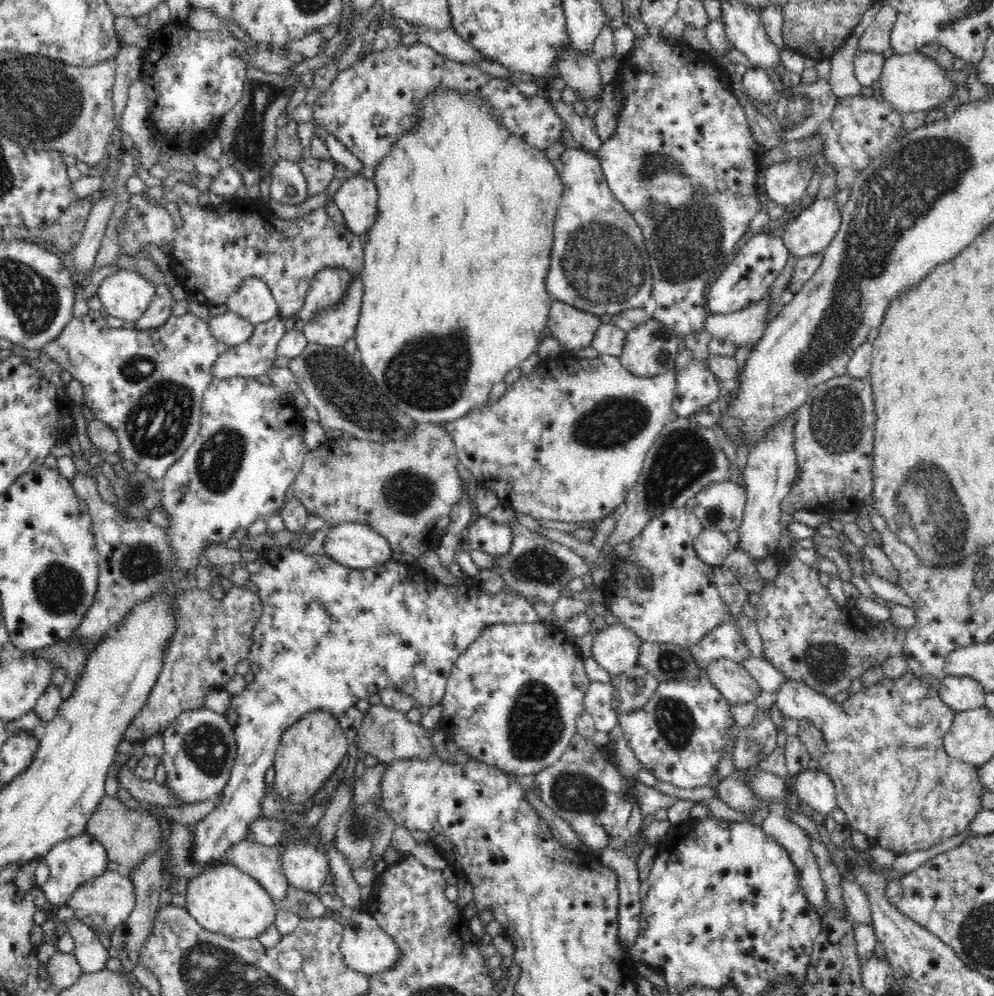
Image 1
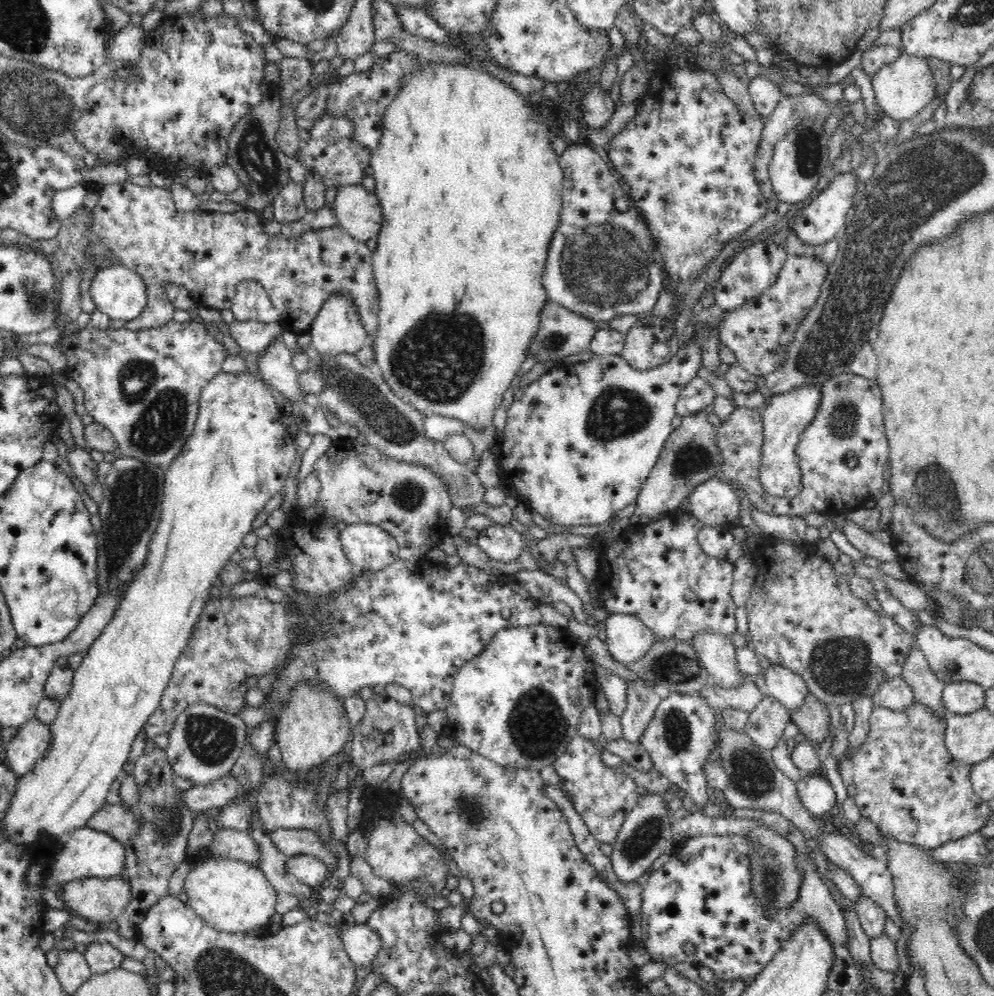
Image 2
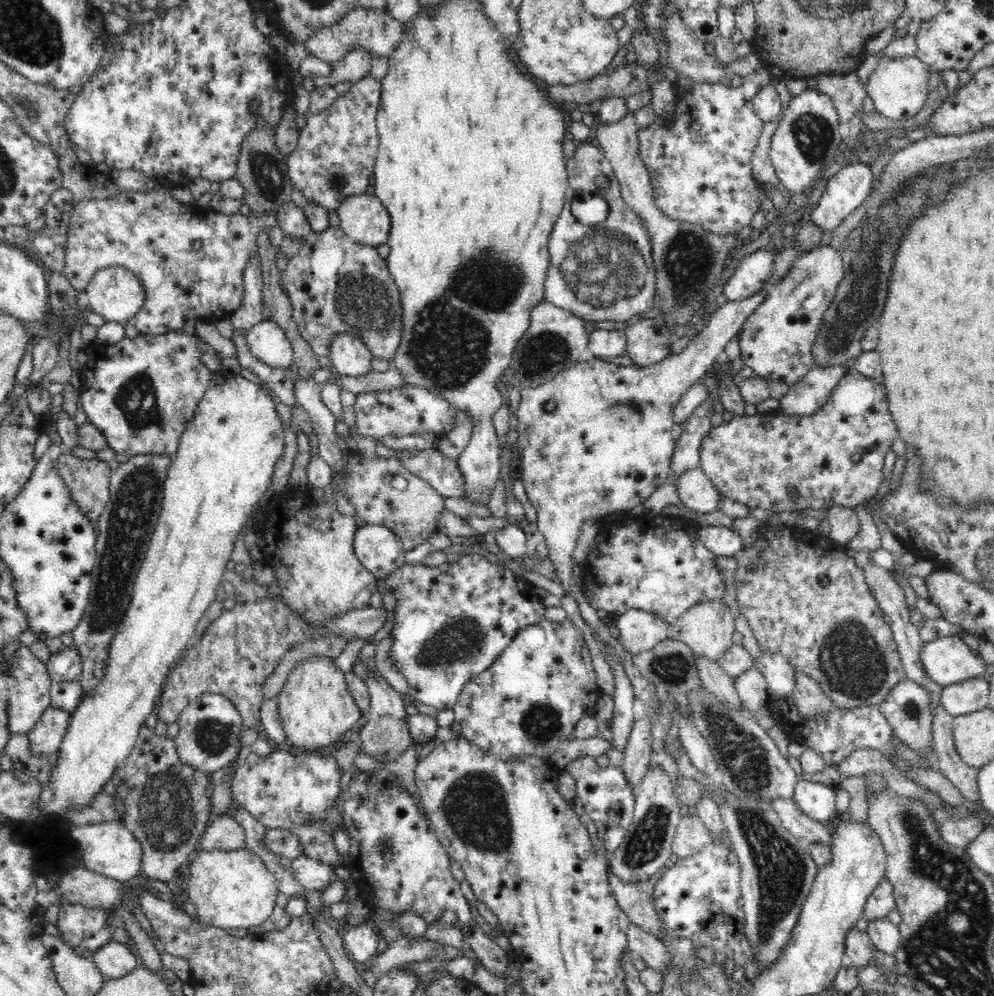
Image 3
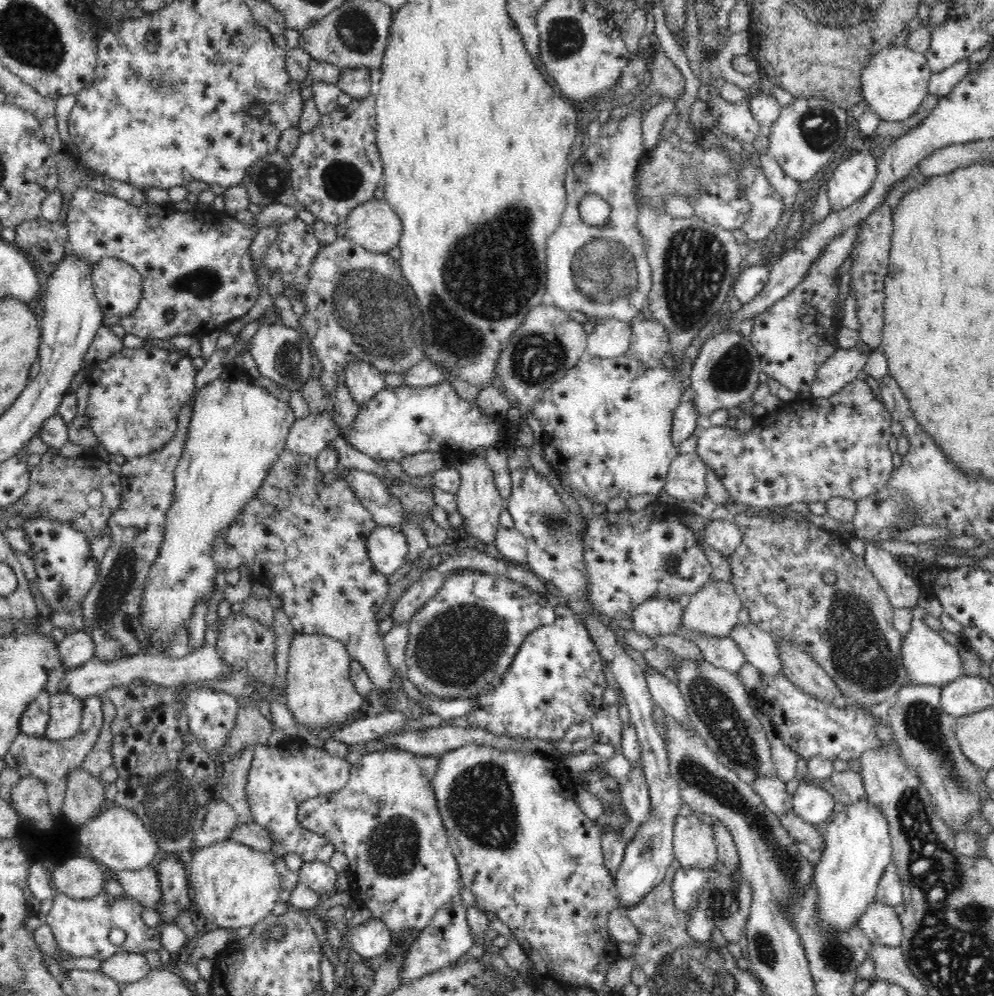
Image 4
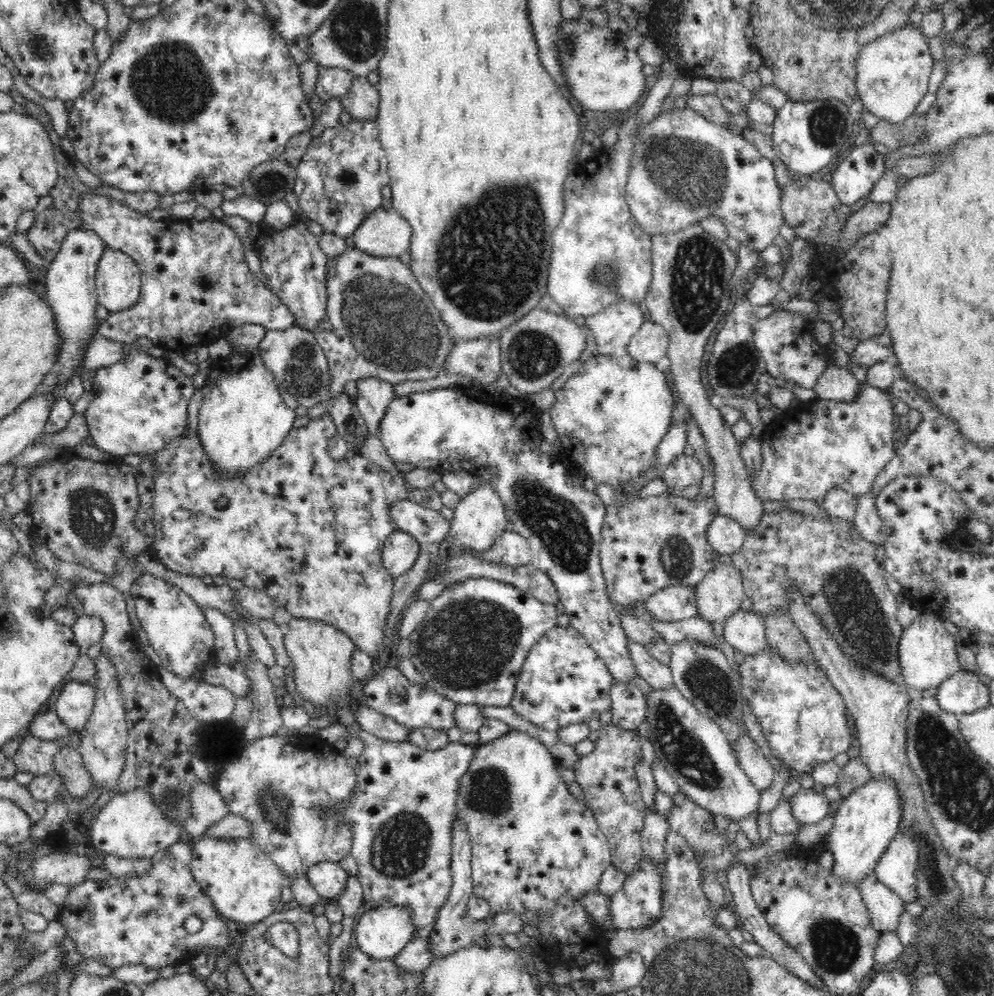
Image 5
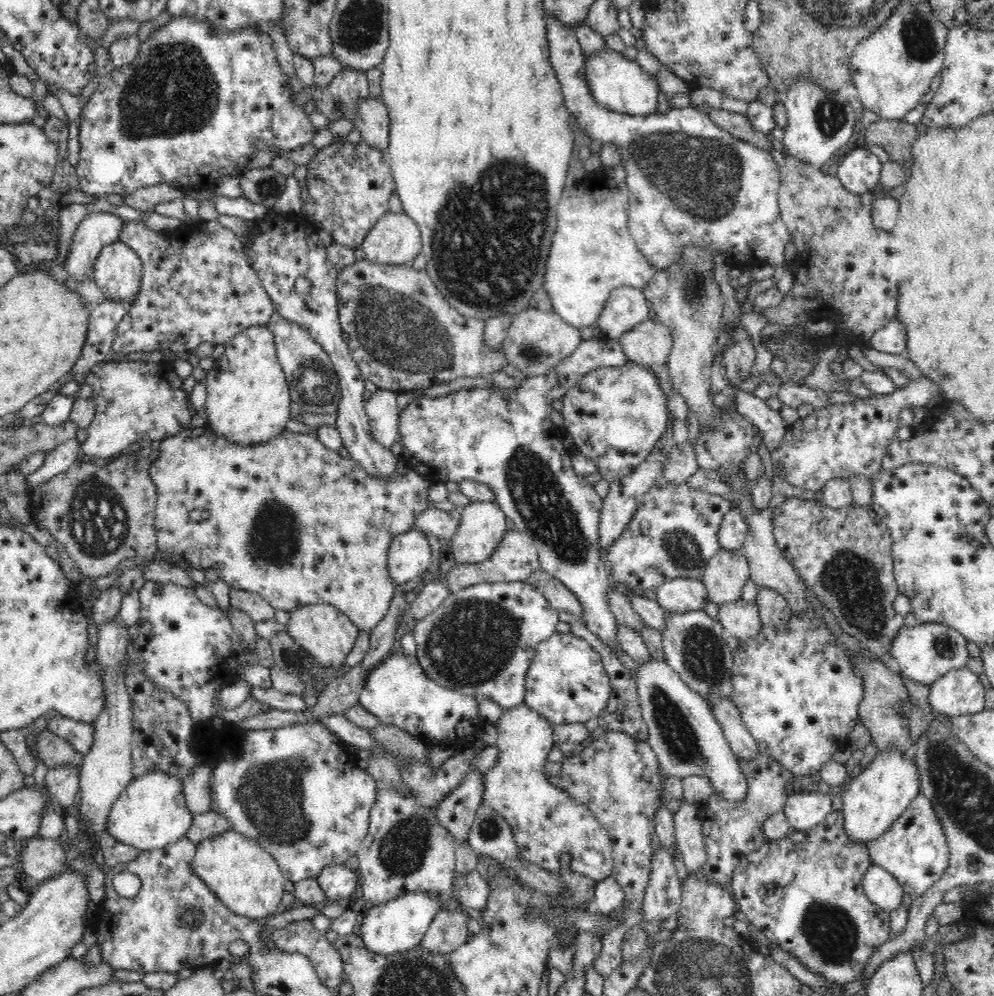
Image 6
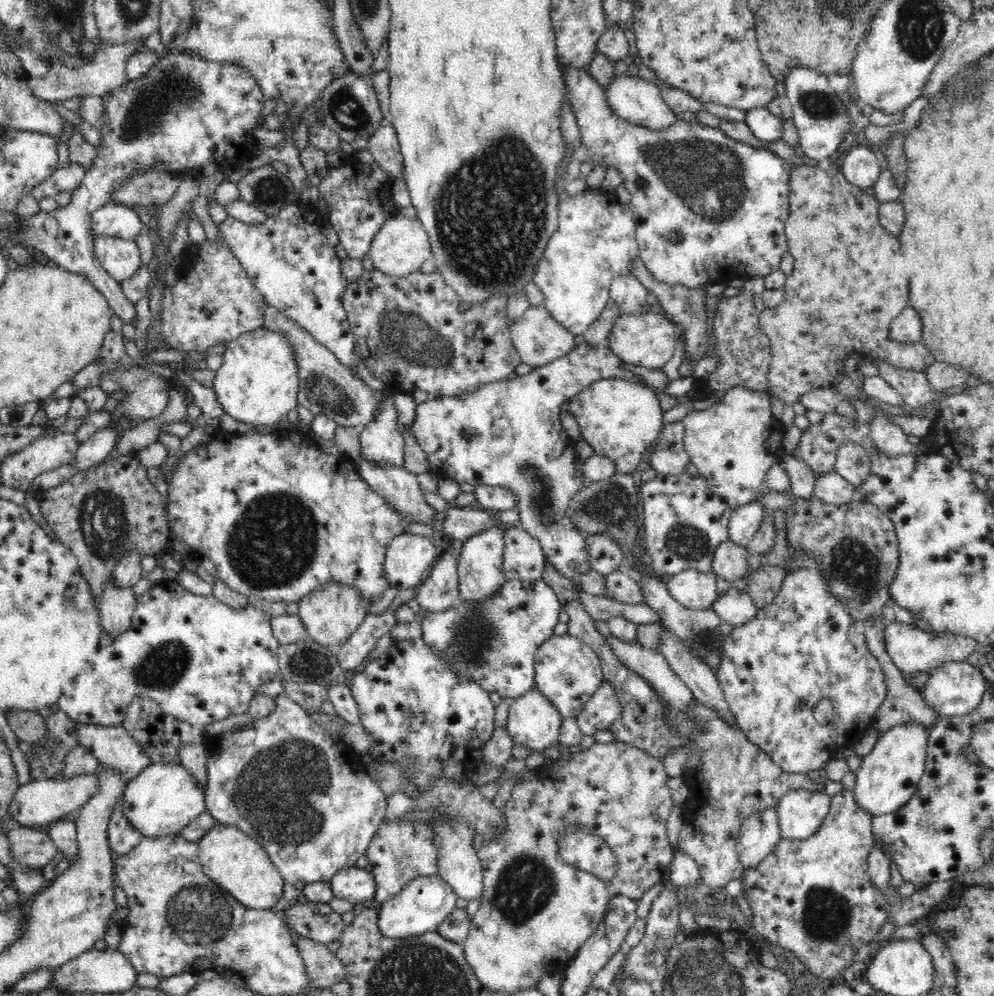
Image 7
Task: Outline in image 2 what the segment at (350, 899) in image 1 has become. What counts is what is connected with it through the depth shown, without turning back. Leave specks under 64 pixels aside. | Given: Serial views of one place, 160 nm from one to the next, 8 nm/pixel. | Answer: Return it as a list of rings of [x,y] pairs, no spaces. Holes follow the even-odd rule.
[[[279,829],[270,834],[271,840],[280,852],[289,857],[312,855],[318,857],[330,873],[336,874],[339,860],[334,851],[326,847],[323,839],[312,830]]]

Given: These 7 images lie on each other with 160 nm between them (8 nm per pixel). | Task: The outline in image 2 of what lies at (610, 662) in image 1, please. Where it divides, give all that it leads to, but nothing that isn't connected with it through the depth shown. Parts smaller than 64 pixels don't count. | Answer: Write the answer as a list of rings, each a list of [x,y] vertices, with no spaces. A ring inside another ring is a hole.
[[[632,614],[610,615],[603,625],[602,638],[610,656],[625,665],[640,660],[656,640],[653,632]]]

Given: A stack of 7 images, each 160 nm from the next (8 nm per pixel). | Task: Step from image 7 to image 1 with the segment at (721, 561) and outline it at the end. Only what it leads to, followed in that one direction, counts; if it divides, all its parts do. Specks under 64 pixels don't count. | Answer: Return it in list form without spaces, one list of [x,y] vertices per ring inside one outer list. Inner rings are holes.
[[[718,658],[705,674],[731,706],[755,702],[761,695],[760,686],[741,663]]]

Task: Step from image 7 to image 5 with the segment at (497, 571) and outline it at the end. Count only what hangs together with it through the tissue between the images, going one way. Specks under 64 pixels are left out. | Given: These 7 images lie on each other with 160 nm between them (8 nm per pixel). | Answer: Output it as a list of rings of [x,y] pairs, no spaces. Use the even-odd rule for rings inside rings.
[[[483,482],[478,488],[461,497],[460,502],[453,509],[449,535],[452,536],[454,544],[461,546],[463,551],[481,553],[490,550],[496,539],[502,536],[506,523],[509,522],[502,499],[487,482]]]

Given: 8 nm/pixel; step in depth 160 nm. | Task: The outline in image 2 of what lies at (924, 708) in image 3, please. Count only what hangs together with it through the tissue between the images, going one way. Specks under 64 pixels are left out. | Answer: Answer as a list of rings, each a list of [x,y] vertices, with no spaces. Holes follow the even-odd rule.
[[[893,676],[878,686],[873,696],[873,705],[878,707],[891,708],[895,712],[902,712],[912,707],[914,700],[913,690],[906,683],[904,677]]]

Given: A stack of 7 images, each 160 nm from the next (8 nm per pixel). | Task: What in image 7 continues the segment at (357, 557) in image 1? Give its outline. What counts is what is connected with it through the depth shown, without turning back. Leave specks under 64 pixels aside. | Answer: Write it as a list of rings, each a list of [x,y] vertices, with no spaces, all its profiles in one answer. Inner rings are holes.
[[[404,533],[390,542],[384,562],[389,586],[404,590],[418,587],[437,560],[436,547],[428,536]]]

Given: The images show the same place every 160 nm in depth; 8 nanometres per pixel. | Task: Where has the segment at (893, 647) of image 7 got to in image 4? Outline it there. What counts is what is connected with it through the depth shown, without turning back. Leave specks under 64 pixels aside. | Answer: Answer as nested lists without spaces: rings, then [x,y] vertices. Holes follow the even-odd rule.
[[[914,605],[910,630],[904,634],[902,644],[902,660],[908,677],[914,684],[921,686],[944,687],[952,680],[964,675],[964,662],[956,646],[948,643],[940,633],[930,629],[922,617],[927,614],[924,608]]]

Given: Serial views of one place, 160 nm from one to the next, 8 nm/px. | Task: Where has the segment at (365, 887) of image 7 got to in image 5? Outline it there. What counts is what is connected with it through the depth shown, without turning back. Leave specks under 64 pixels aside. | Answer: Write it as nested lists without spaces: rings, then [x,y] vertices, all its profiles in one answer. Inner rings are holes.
[[[330,861],[311,866],[306,875],[323,902],[335,901],[345,889],[349,877],[339,862]]]

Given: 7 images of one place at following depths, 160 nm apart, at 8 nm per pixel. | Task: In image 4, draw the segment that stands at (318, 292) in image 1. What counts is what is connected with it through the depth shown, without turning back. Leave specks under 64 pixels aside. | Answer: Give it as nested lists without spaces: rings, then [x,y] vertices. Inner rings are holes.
[[[350,361],[347,367],[344,367],[342,379],[354,401],[361,407],[387,386],[382,374],[376,366],[366,361]]]

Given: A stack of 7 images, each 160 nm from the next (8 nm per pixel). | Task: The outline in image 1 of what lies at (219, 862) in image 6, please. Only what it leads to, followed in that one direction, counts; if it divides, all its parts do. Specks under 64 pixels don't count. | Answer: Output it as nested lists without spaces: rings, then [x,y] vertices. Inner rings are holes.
[[[214,863],[205,872],[190,879],[186,890],[186,910],[210,932],[222,932],[234,939],[256,939],[275,922],[277,908],[270,895],[257,880],[232,864]]]

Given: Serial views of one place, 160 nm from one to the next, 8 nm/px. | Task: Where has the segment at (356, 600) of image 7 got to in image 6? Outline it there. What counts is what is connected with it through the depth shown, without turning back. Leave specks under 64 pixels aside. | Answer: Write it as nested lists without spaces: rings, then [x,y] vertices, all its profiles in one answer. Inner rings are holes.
[[[308,604],[289,613],[291,615],[287,633],[296,644],[313,656],[326,670],[336,670],[345,664],[348,654],[354,648],[359,630],[343,612],[329,604]]]

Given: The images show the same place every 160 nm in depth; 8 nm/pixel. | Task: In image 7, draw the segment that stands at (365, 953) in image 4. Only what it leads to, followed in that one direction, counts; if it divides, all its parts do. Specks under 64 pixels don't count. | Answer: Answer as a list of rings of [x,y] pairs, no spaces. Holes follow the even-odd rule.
[[[440,875],[417,876],[396,896],[379,905],[378,930],[386,938],[406,938],[434,932],[444,918],[456,908],[457,898],[453,888]]]

